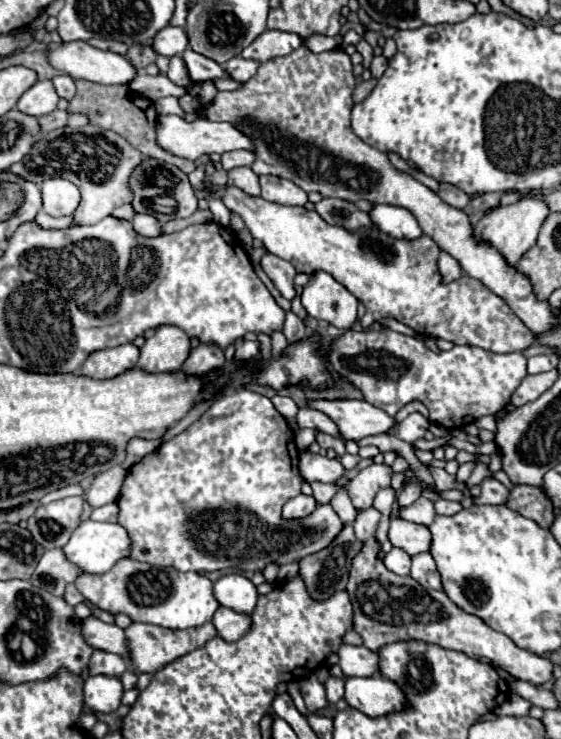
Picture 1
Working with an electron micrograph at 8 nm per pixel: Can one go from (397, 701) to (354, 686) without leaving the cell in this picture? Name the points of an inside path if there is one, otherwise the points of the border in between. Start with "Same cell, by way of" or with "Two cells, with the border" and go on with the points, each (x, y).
Same cell, by way of (378, 690)

